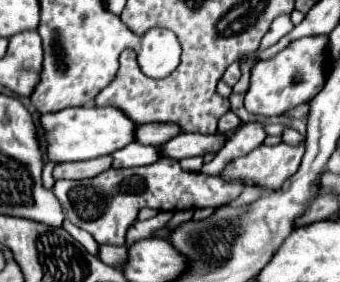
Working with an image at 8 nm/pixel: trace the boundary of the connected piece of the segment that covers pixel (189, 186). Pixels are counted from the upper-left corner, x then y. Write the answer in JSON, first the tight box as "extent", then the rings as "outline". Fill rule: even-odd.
{"extent":[52,158,244,246],"outline":[[[162,158],[156,164],[140,168],[110,168],[88,180],[56,180],[52,190],[72,224],[90,232],[98,244],[122,246],[126,230],[136,222],[140,208],[164,212],[216,208],[238,198],[244,186],[238,182],[224,182],[220,176],[186,172],[180,168],[178,160]]]}

